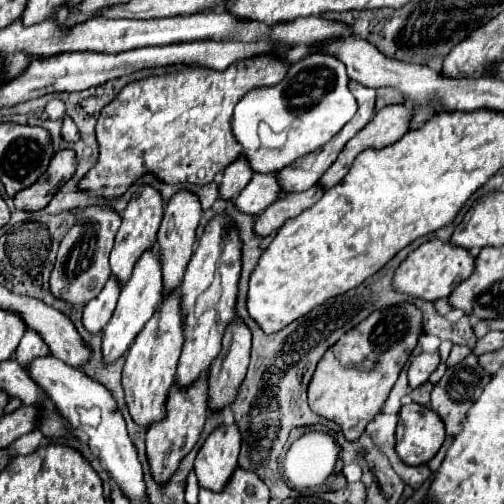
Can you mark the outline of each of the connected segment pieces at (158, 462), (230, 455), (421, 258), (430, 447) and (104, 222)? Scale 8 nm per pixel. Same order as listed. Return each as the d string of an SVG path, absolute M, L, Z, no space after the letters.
M207 375L195 381L195 385L191 385L189 389L177 389L177 387L171 389L169 401L167 401L167 417L151 425L151 429L147 431L147 439L145 439L151 477L157 483L165 485L175 473L175 469L179 469L179 461L183 461L183 457L199 441L205 419L207 419Z
M221 425L209 435L195 461L195 475L201 489L211 489L213 493L225 489L231 473L237 469L239 447L241 435L237 425Z
M431 239L423 243L421 247L417 247L413 253L409 253L407 259L399 265L393 277L393 287L399 293L411 295L411 297L419 297L425 301L437 301L437 299L449 297L455 285L465 281L473 271L475 271L475 257L467 249L445 243L441 239Z
M419 403L403 405L395 433L395 451L407 465L425 465L445 441L445 427L437 413Z
M87 207L81 213L81 217L77 217L77 225L71 227L65 239L61 241L57 261L51 271L49 289L53 297L63 299L71 305L85 305L87 301L99 295L99 291L105 287L107 279L111 277L109 253L119 225L121 217L111 207Z

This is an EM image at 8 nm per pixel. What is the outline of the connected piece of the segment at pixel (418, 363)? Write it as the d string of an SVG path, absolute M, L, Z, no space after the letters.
M423 351L421 355L413 357L413 361L409 365L409 387L415 389L415 387L423 385L429 379L429 375L437 369L437 365L439 365L439 353L437 351L433 351L433 353Z

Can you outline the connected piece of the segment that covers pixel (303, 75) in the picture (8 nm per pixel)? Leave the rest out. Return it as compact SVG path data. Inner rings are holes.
M311 53L289 65L287 77L281 83L249 91L235 107L231 129L235 141L243 147L243 157L249 161L253 173L277 173L299 157L323 147L335 133L339 133L357 111L355 97L347 83L349 77L345 73L345 65L339 59ZM259 123L267 123L273 131L287 129L287 141L277 149L263 147L257 135Z

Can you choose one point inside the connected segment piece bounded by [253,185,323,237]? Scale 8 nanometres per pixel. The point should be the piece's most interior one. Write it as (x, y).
(268, 222)

